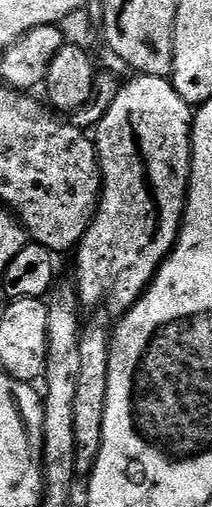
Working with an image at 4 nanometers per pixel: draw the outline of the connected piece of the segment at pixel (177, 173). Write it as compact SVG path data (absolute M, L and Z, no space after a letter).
M139 74L131 77L133 80L124 80L121 83L118 94L106 110L106 118L96 125L94 129L94 143L96 153L100 159L100 205L96 207L96 216L92 219L92 225L86 230L86 234L81 238L78 247L75 249L76 256L76 276L74 275L74 287L81 305L105 304L110 311L115 314L128 312L140 300L140 296L147 290L156 272L164 265L168 255L176 247L176 240L180 236L180 225L184 223L184 208L188 204L188 179L192 176L192 122L194 119L193 105L187 104L174 90L171 79L163 76L141 76Z

